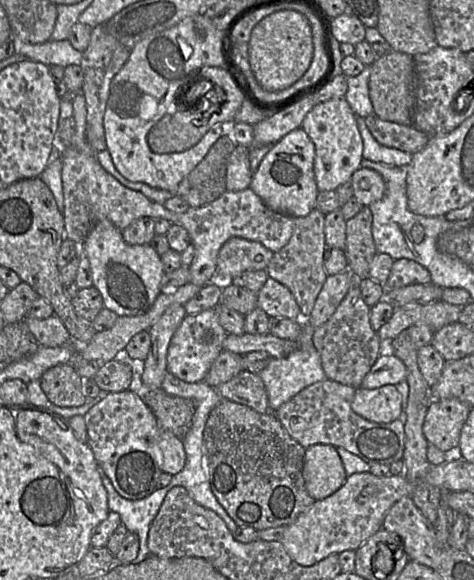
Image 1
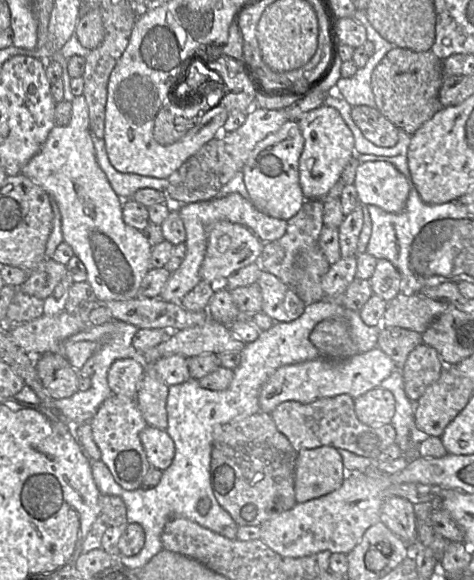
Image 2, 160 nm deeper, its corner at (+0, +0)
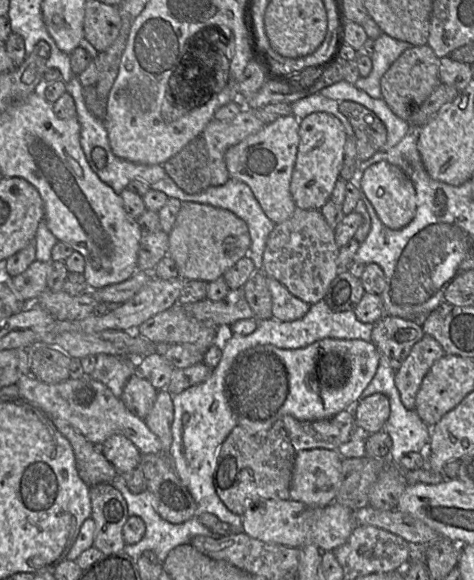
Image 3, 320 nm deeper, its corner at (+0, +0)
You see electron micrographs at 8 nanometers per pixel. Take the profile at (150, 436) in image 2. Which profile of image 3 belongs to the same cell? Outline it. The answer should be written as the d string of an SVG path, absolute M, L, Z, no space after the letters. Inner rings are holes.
M28 374L23 375L16 385L19 397L39 408L51 419L68 422L92 444L103 444L112 435L123 435L142 454L162 454L159 438L148 428L145 421L132 414L106 385L90 376L80 379L69 378L57 384L48 384Z

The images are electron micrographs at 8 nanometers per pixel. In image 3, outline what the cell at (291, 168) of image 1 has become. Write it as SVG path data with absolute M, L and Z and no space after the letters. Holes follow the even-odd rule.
M295 116L280 117L225 153L230 178L250 187L263 212L274 224L286 221L298 209L290 193L290 183L300 142L299 127L300 122Z

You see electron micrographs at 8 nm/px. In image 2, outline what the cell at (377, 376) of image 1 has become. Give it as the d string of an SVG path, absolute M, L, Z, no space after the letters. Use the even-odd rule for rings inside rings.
M378 346L372 350L358 353L344 360L317 358L302 363L285 365L278 368L262 386L259 394L261 412L271 414L282 402L296 401L303 404L321 398L347 394L353 398L381 385L396 370L393 360Z

